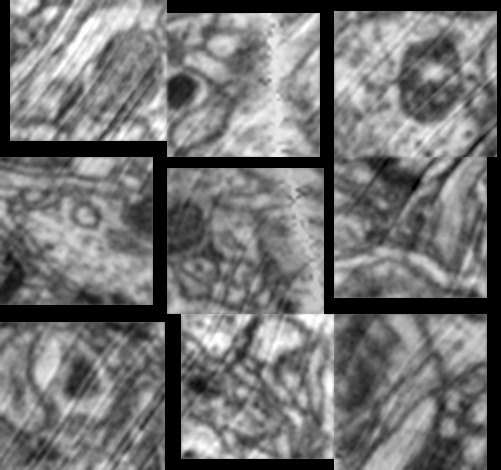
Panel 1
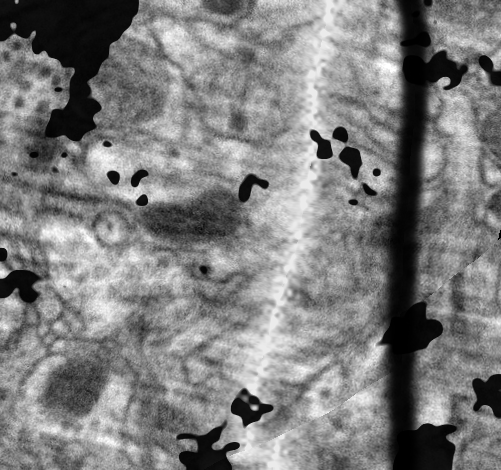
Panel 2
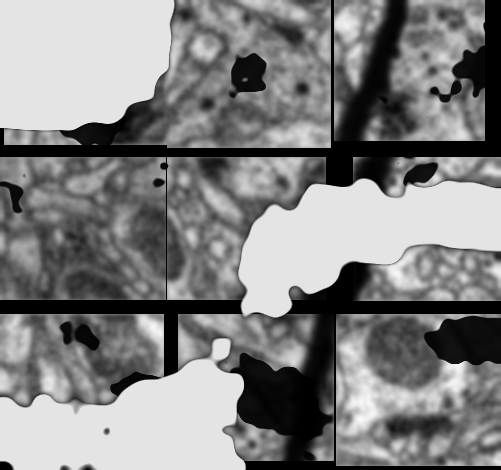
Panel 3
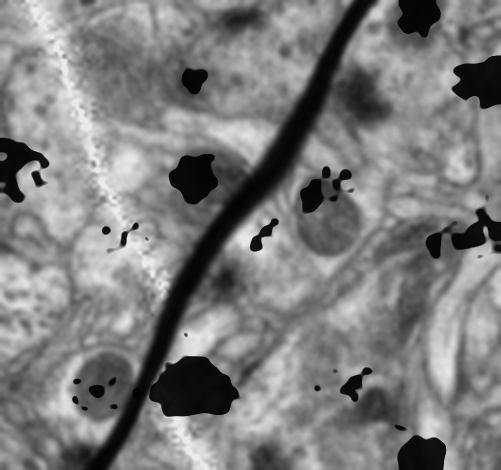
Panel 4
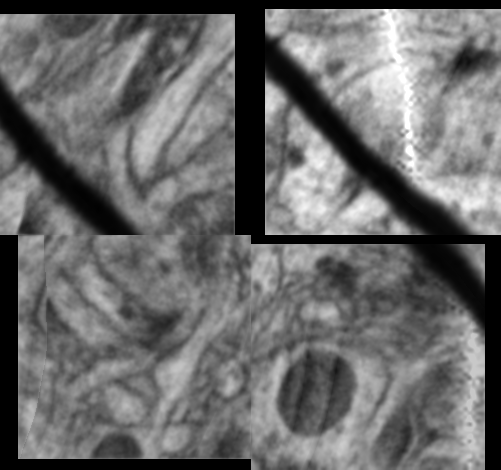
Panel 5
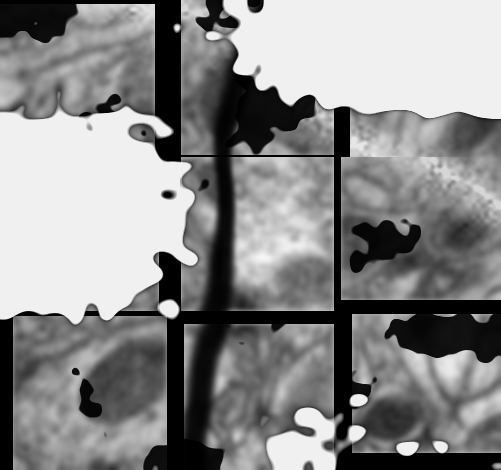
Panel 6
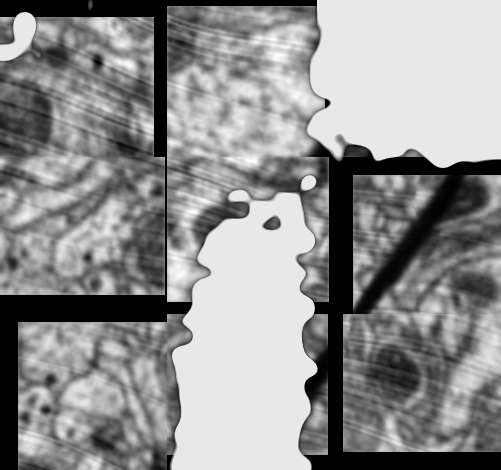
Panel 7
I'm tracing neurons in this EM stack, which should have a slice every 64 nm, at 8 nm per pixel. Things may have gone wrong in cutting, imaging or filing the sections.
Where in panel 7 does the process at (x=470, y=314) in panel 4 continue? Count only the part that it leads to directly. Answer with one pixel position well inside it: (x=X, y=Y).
(x=456, y=314)

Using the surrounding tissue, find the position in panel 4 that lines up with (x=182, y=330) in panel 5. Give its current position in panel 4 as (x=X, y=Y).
(x=384, y=91)

